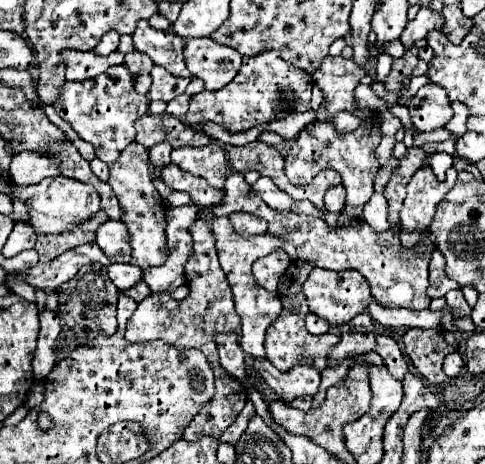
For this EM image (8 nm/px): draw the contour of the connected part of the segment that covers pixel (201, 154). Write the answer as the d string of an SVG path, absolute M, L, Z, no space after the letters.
M218 143L206 147L178 147L172 151L172 163L192 175L204 177L216 189L224 187L228 163Z

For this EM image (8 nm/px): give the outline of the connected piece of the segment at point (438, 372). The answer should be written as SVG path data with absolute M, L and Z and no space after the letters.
M408 329L402 337L404 343L404 353L410 357L412 365L416 367L416 371L428 381L428 383L444 383L448 377L442 371L442 361L448 353L458 349L458 341L456 335L446 331L446 329Z

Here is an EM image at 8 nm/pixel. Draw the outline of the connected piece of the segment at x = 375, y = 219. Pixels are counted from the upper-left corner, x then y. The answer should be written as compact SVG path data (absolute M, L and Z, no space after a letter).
M374 193L370 201L364 205L362 219L374 229L374 231L384 231L388 227L388 203L382 193Z

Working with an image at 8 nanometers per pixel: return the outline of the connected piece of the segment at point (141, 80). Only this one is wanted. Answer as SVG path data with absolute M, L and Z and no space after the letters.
M148 71L136 73L136 77L134 77L134 87L136 87L138 93L148 93L150 83L152 83L152 79L150 79L150 73L148 73Z

